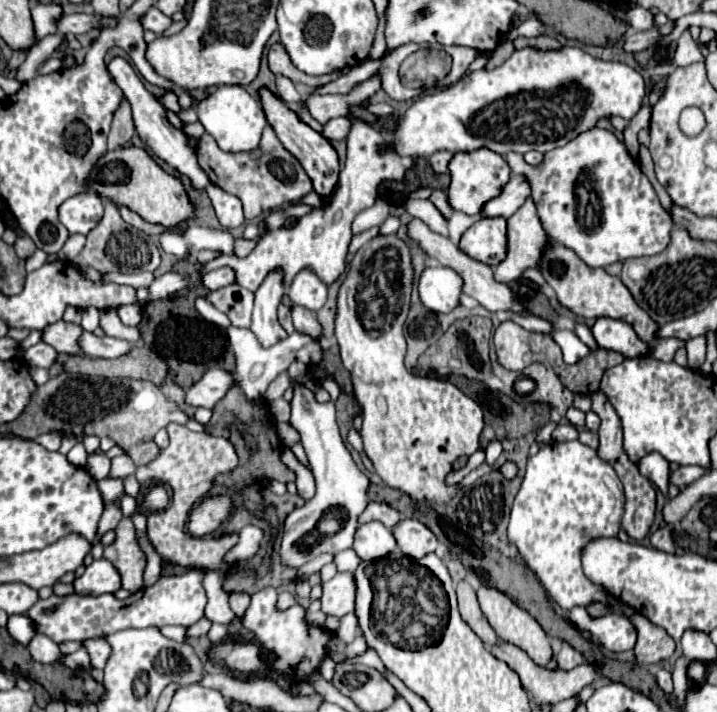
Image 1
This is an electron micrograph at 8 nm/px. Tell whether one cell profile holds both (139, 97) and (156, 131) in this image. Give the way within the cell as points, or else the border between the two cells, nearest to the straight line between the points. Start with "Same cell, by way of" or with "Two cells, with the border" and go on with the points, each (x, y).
Same cell, by way of (140, 116)

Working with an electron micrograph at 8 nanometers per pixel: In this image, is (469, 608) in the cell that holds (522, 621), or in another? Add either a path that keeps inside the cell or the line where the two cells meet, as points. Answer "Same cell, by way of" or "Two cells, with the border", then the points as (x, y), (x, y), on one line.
Two cells, with the border (477, 590), (480, 608), (488, 622), (490, 622), (490, 626), (496, 631), (499, 639)

